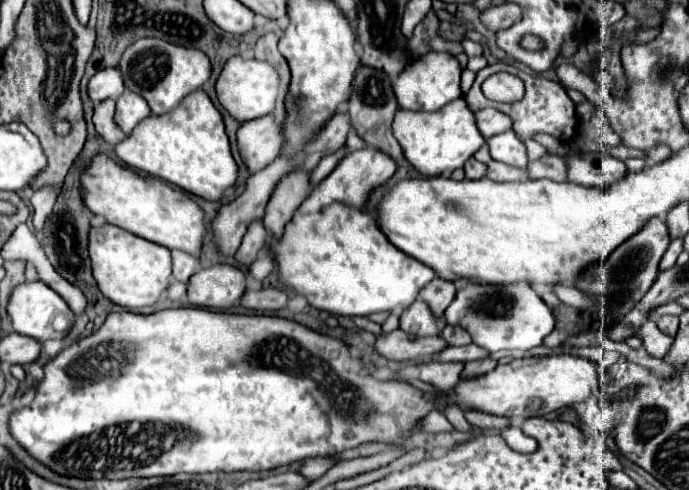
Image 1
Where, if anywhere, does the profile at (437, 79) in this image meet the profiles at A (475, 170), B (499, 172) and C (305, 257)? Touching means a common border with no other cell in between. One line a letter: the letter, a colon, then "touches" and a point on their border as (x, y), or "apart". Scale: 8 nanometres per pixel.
A: apart
B: apart
C: apart

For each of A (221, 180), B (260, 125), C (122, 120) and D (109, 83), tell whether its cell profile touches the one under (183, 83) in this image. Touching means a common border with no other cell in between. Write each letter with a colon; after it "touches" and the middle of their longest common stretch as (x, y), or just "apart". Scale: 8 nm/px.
A: touches (178, 105)
B: apart
C: touches (141, 97)
D: touches (122, 77)

